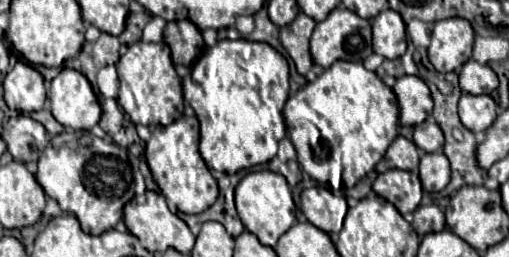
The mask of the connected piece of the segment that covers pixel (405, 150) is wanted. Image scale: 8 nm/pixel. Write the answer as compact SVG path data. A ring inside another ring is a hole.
M398 135L394 139L394 143L388 147L388 151L384 155L384 161L386 161L388 167L394 167L394 169L418 171L420 151L418 151L418 147L410 139Z

